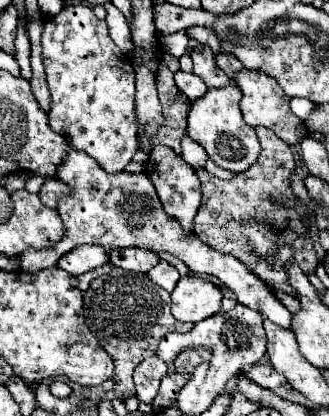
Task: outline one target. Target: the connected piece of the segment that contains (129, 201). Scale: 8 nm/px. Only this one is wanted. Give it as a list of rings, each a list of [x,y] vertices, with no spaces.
[[[70,142],[68,148],[70,152],[66,154],[66,160],[62,160],[62,168],[58,168],[56,172],[56,178],[62,180],[72,190],[72,196],[62,198],[56,206],[56,212],[66,228],[66,236],[62,236],[58,244],[44,250],[28,248],[20,256],[22,270],[40,272],[44,268],[52,268],[66,252],[82,244],[98,244],[104,246],[106,252],[112,252],[116,248],[126,248],[126,246],[166,250],[176,258],[180,258],[190,268],[192,274],[216,276],[226,288],[230,288],[236,294],[238,304],[244,304],[256,312],[264,312],[264,316],[274,324],[282,328],[290,328],[292,314],[286,308],[282,308],[280,300],[274,298],[274,294],[270,292],[264,280],[260,280],[254,272],[246,268],[246,264],[242,264],[234,256],[216,252],[214,248],[202,244],[194,234],[186,236],[180,224],[170,216],[166,216],[158,200],[158,194],[146,174],[128,174],[128,172],[108,174],[102,168],[98,168],[98,164],[90,156],[86,156],[86,152],[74,150]]]

